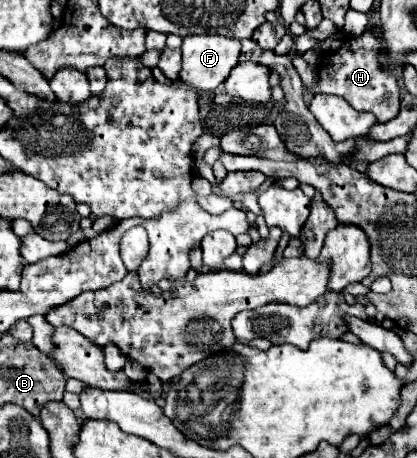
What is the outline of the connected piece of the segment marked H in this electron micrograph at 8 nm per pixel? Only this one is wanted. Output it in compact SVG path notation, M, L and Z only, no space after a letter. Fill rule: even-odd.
M364 32L360 36L346 36L342 46L326 54L318 66L318 86L312 88L312 94L336 94L344 98L354 110L372 112L378 122L388 122L398 116L400 110L400 88L396 76L390 72L384 56L382 44L372 32Z

